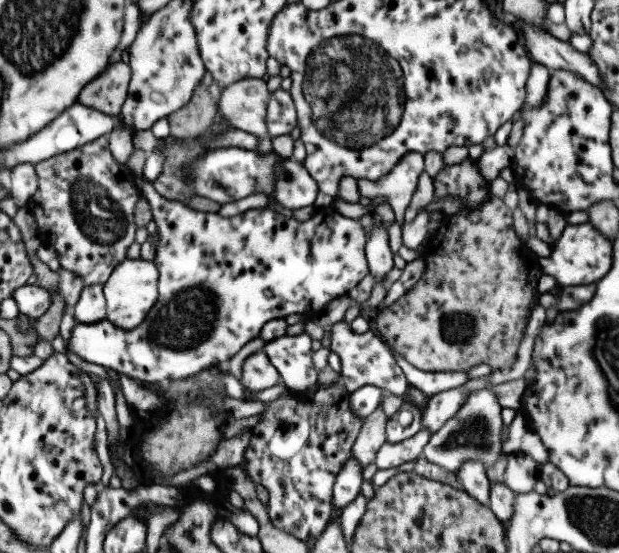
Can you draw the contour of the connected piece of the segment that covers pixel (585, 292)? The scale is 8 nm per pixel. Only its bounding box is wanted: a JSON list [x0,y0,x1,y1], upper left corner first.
[539,285,596,313]

